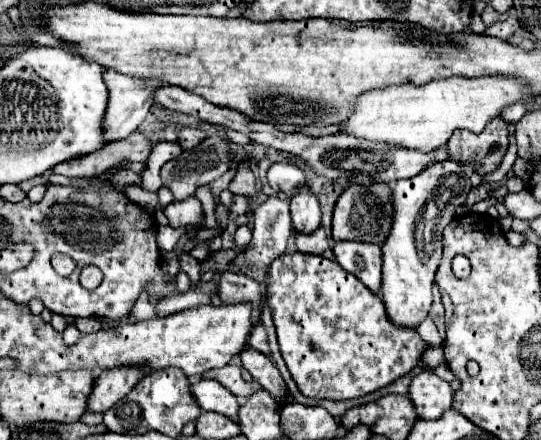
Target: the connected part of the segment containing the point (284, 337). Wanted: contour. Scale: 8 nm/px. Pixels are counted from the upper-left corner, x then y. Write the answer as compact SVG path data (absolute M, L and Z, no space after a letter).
M284 253L272 261L266 285L268 307L276 315L276 335L280 353L292 379L306 397L318 399L354 399L378 391L410 373L420 361L418 353L426 351L424 339L414 327L402 327L390 321L380 295L370 291L360 279L346 273L334 261L308 253Z

